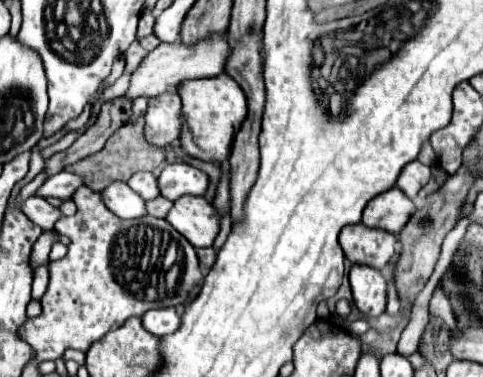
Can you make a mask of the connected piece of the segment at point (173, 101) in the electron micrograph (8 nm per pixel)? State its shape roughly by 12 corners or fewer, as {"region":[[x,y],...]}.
{"region":[[171,87],[149,101],[145,137],[167,147],[179,139],[181,97]]}

